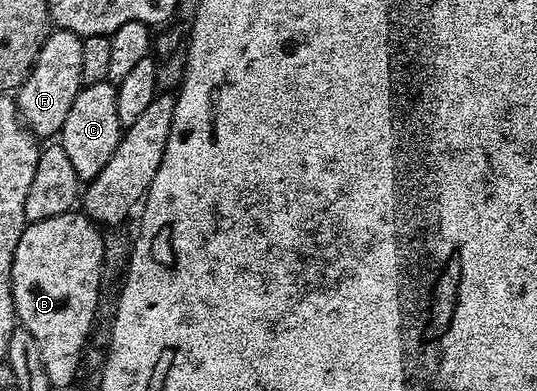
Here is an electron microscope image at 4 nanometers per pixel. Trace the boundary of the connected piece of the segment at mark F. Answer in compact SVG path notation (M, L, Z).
M51 29L25 84L16 91L18 117L22 119L26 129L39 139L46 140L49 134L57 135L61 131L68 116L68 108L72 108L72 100L76 100L78 91L83 87L80 76L81 47L82 38L71 30Z

